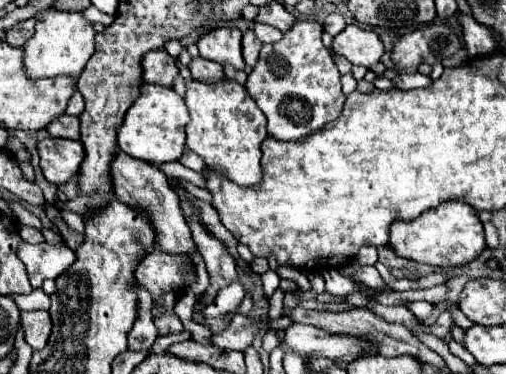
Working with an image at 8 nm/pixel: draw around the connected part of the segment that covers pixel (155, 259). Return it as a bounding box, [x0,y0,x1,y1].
[134,249,192,309]

